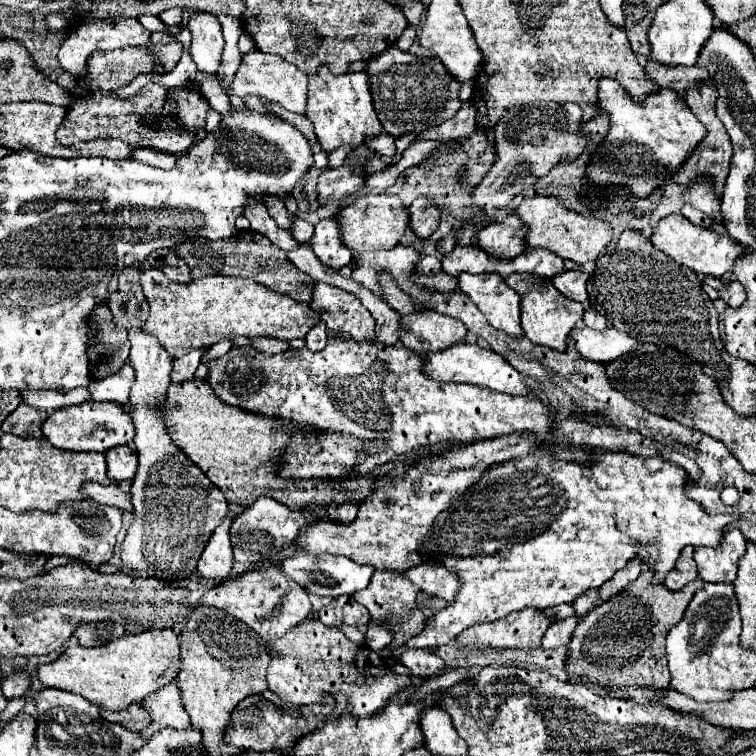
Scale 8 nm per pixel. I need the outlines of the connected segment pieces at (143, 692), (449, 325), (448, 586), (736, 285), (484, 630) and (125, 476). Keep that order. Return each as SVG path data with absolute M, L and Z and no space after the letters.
M153 629L137 635L123 635L101 647L69 647L49 665L39 667L39 681L47 687L83 695L87 701L121 711L133 703L141 703L161 685L171 683L181 669L181 643L175 629Z
M425 311L401 317L401 343L419 353L429 355L439 349L449 349L449 345L465 343L467 329L461 321L445 317L441 313Z
M419 565L409 571L403 571L403 577L407 577L413 585L417 585L427 595L437 595L447 601L451 601L457 593L457 579L451 577L451 573L441 565Z
M729 281L727 283L727 287L723 289L723 301L729 305L729 307L739 307L739 305L743 305L745 303L745 299L747 299L747 291L745 291L745 287L739 283L739 281Z
M523 609L511 613L509 617L495 623L481 623L465 629L457 639L459 649L483 649L483 647L503 647L503 649L537 649L541 647L541 639L553 621L541 609Z
M131 445L111 447L105 451L107 477L115 481L129 481L137 471L137 453Z

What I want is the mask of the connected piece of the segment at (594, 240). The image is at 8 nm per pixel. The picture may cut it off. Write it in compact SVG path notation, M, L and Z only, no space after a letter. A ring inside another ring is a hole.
M535 195L521 201L521 205L515 209L515 213L521 217L521 221L529 227L529 233L525 237L527 247L545 247L549 251L555 251L563 259L571 259L579 265L595 261L597 255L609 245L613 239L611 223L605 219L599 219L591 213L577 213L573 209L567 209L563 205L563 199L553 195Z

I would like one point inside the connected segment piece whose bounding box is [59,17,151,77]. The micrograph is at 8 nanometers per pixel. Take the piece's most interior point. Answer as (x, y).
(81, 43)

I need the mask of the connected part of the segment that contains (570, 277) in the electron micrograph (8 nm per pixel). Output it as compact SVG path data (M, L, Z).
M563 271L557 277L553 277L551 281L557 287L557 291L561 291L567 299L587 303L589 301L587 279L589 279L589 275L583 271Z

